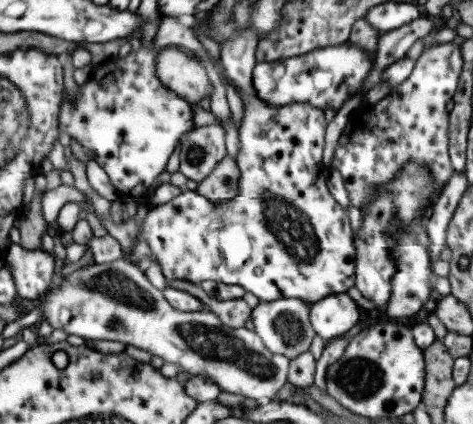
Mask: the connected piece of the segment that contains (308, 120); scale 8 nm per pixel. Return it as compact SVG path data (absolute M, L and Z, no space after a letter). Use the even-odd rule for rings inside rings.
M245 28L245 30L236 30L233 32L233 36L229 36L229 40L225 40L221 46L219 46L219 59L221 62L221 65L223 66L223 69L225 70L225 76L229 78L233 82L233 85L237 85L241 89L241 100L242 100L242 106L244 108L243 116L240 118L240 125L239 128L237 128L238 137L239 140L239 148L236 155L236 158L234 161L236 162L238 171L240 172L240 175L238 176L238 193L232 198L232 200L226 200L226 202L218 202L218 204L213 204L212 202L209 202L204 196L201 196L197 194L194 190L189 190L182 188L181 194L178 194L175 196L175 198L171 198L169 202L166 202L165 204L155 205L150 204L148 206L148 211L143 215L142 221L138 224L138 241L135 241L132 244L132 251L129 254L122 254L121 258L125 259L125 261L128 260L139 260L139 262L134 264L137 264L138 266L149 264L149 262L156 262L159 265L161 274L163 274L163 277L166 280L171 279L177 279L181 281L188 281L189 283L192 283L193 285L199 285L203 283L203 281L212 281L217 283L222 283L225 285L236 285L237 287L241 287L242 289L246 290L247 292L251 292L253 296L256 296L258 300L260 301L267 301L271 302L274 300L279 299L288 299L288 298L296 298L301 299L302 301L305 301L306 303L313 303L317 300L321 300L322 298L325 298L329 295L336 295L339 293L345 293L347 288L354 286L354 268L355 268L355 261L354 261L354 248L353 248L353 239L352 239L352 228L350 227L349 219L347 218L346 211L341 208L341 206L331 197L331 194L329 193L329 190L327 189L327 177L329 176L330 168L326 168L324 164L321 162L322 159L322 152L324 148L324 130L326 127L327 122L323 118L323 110L319 110L318 108L315 108L311 104L307 103L291 103L286 104L285 106L269 106L268 104L265 104L263 101L259 100L256 97L255 89L252 87L251 83L251 76L253 72L253 68L255 67L256 60L255 60L255 50L256 50L256 43L258 42L257 38L255 38L254 34L254 28Z

